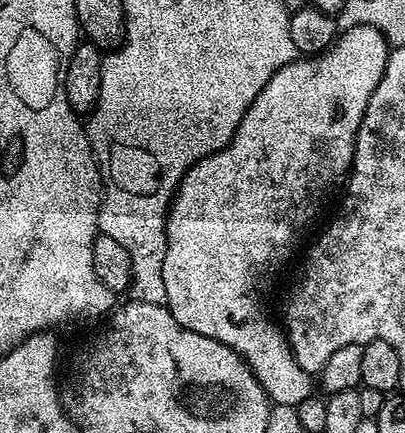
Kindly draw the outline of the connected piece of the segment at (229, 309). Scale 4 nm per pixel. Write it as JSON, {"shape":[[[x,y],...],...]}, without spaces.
{"shape":[[[354,26],[352,30],[344,30],[336,37],[335,43],[330,48],[324,50],[322,54],[314,56],[299,56],[295,61],[281,68],[271,77],[269,84],[257,96],[241,120],[233,140],[225,148],[221,148],[216,154],[210,154],[207,158],[202,158],[200,162],[195,162],[187,169],[187,174],[179,181],[179,189],[175,191],[175,196],[171,200],[171,208],[167,212],[167,251],[165,252],[165,264],[163,265],[163,275],[165,276],[165,303],[170,310],[173,320],[201,336],[209,336],[209,340],[217,340],[233,352],[237,352],[244,362],[250,366],[255,373],[268,399],[277,406],[297,407],[306,397],[313,394],[313,375],[301,368],[293,356],[290,344],[287,343],[287,335],[282,329],[279,330],[271,323],[271,318],[267,315],[267,306],[263,303],[263,290],[267,286],[267,277],[274,270],[279,270],[291,258],[291,253],[303,242],[303,237],[311,230],[311,225],[319,218],[319,213],[323,210],[323,197],[342,183],[348,177],[351,163],[355,161],[355,141],[359,135],[359,129],[363,123],[363,117],[367,111],[369,100],[381,80],[381,76],[387,67],[387,55],[389,53],[389,43],[381,32],[377,32],[372,26]]]}

